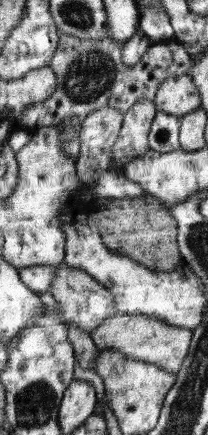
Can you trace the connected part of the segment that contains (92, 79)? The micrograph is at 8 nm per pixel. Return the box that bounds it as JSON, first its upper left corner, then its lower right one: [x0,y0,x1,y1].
[20,32,192,129]

